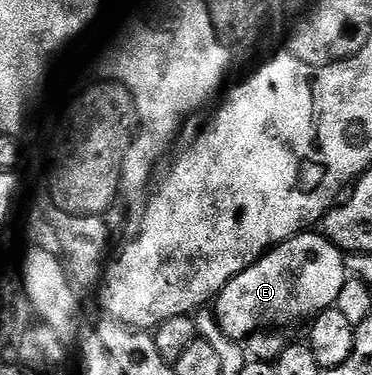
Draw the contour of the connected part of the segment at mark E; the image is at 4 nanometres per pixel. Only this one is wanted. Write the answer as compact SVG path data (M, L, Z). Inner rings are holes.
M308 231L282 241L232 279L219 292L213 310L226 333L243 343L255 333L283 331L294 321L307 323L326 309L336 308L348 280L347 257L343 250L322 232Z

